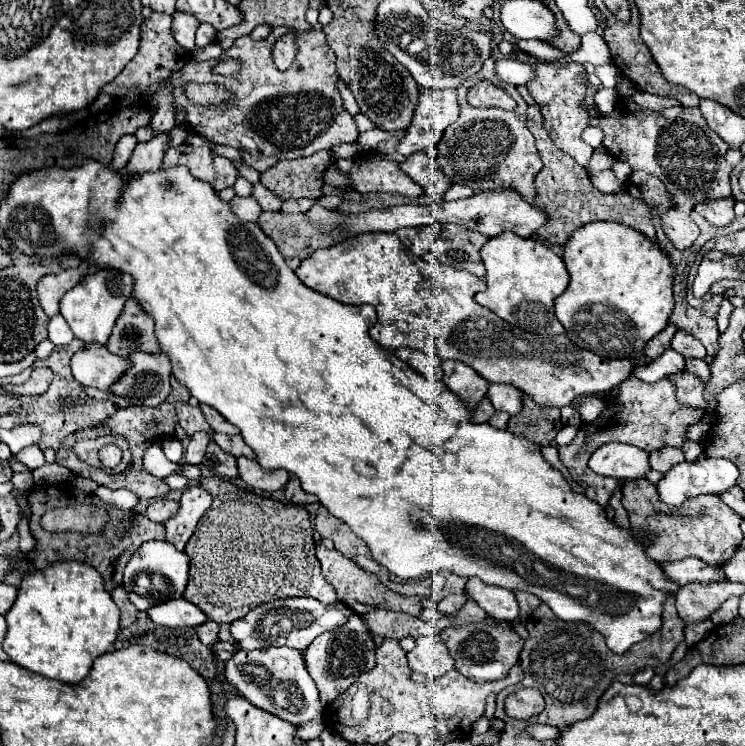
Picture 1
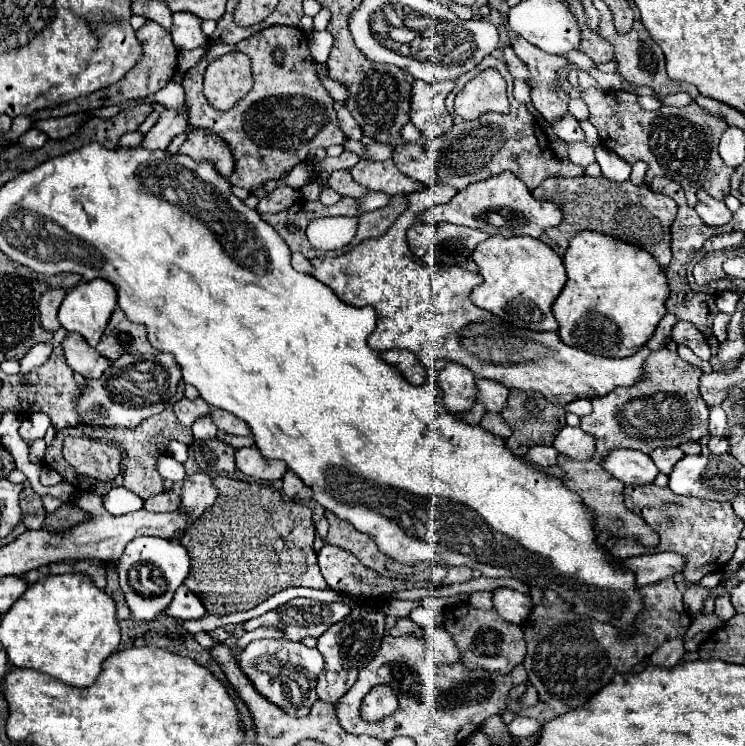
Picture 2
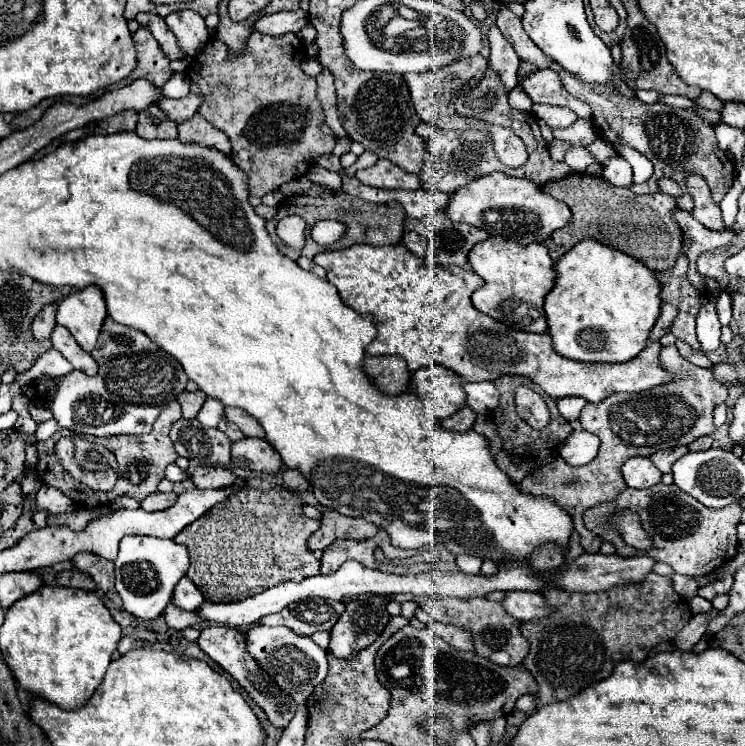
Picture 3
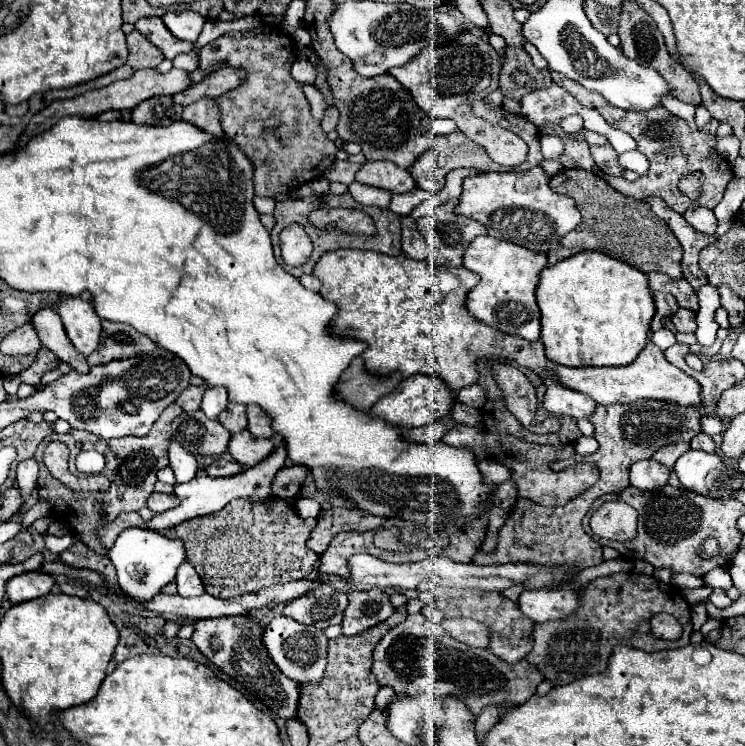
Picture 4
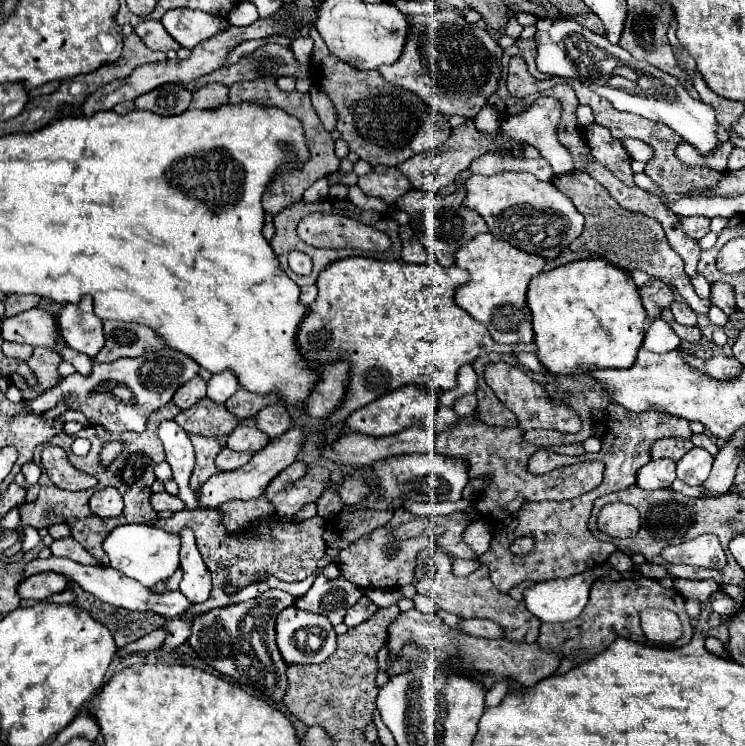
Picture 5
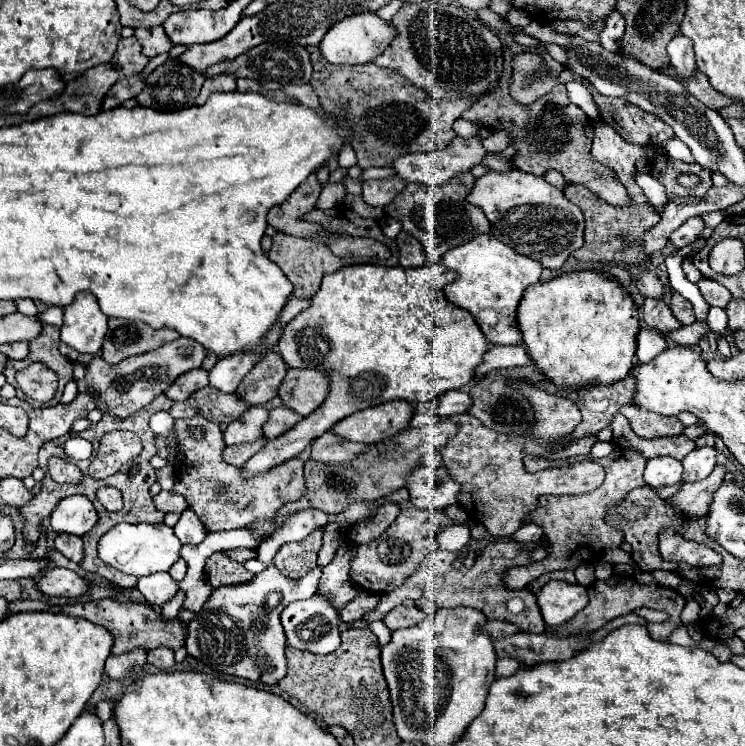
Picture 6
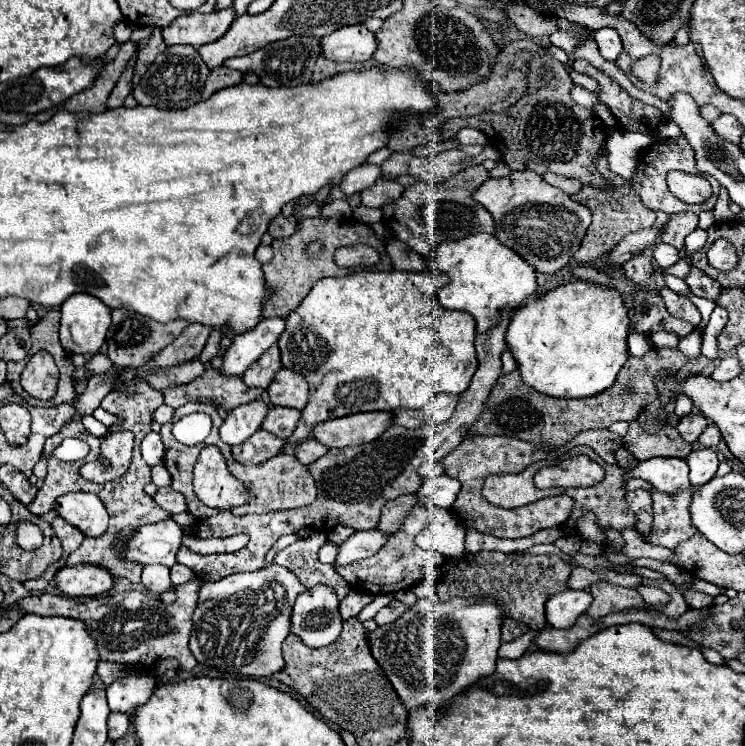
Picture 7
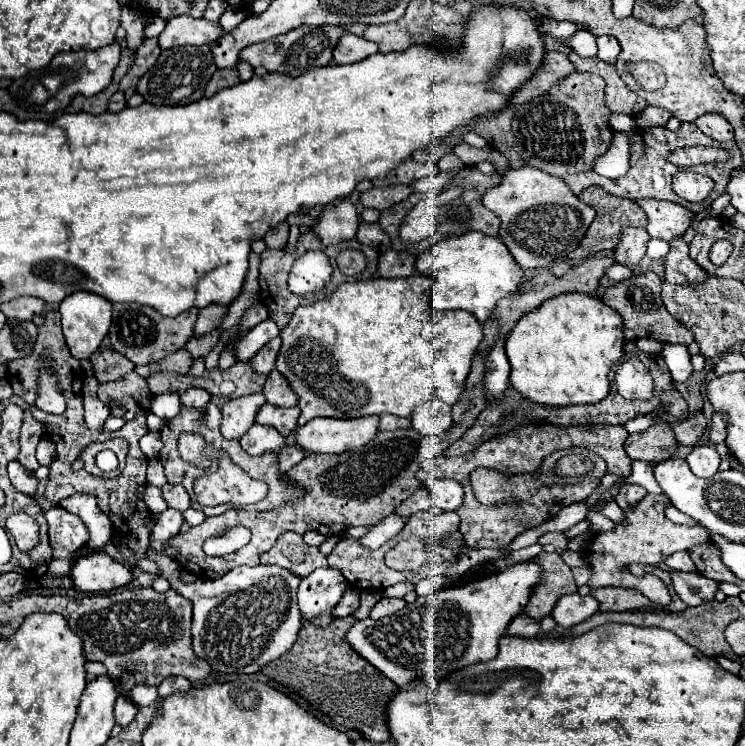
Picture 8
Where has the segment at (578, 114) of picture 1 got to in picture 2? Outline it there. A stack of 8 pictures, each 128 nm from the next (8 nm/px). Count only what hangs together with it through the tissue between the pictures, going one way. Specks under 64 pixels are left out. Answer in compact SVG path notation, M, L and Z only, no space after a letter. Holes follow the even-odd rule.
M514 36L510 42L516 56L528 66L530 70L530 84L532 84L532 104L534 108L550 122L568 112L568 100L570 96L562 90L554 92L554 82L560 84L560 70L568 64L566 58L548 54L526 40L520 40L520 36ZM570 142L570 160L582 168L594 162L594 148L586 146L584 142Z

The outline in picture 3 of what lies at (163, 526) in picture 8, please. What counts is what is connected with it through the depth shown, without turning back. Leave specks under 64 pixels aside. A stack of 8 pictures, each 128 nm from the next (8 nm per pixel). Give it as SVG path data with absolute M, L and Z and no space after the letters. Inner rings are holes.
M124 536L120 540L120 552L116 558L116 592L124 602L124 610L142 618L158 618L172 598L172 590L186 574L190 560L184 544L176 544L166 538L150 536Z

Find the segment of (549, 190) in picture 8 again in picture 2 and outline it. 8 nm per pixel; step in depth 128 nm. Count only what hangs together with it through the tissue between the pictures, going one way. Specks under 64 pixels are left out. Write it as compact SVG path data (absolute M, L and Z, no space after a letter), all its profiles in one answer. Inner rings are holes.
M502 172L494 178L488 178L484 182L470 184L468 188L460 190L450 202L438 204L428 208L418 220L428 222L428 224L440 224L440 222L450 222L450 224L460 224L468 228L478 228L492 234L500 234L504 238L512 236L532 236L540 238L544 230L554 228L562 220L562 208L554 202L546 200L536 200L530 190L512 174L512 172Z

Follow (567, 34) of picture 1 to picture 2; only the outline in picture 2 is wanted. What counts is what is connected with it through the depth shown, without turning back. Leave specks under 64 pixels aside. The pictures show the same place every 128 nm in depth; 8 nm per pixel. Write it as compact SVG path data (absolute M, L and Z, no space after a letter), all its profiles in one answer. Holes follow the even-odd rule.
M584 22L582 28L582 36L586 38L584 46L586 48L586 54L596 62L596 64L602 64L602 62L610 62L614 58L614 52L612 52L612 44L608 40L604 40L596 30L590 30Z

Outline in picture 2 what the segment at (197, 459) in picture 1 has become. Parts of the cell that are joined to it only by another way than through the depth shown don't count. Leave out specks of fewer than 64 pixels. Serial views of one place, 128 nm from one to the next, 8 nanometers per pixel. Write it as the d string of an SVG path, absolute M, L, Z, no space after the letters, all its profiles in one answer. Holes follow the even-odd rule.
M202 416L200 420L196 420L192 424L192 432L194 432L194 438L198 440L208 440L208 438L214 438L216 436L216 424L212 424L212 416Z

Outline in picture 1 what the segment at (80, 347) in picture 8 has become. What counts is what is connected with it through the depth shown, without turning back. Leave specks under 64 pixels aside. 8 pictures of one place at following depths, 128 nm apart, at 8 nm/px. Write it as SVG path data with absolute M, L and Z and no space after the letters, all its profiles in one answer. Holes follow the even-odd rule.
M110 268L98 270L94 274L88 274L84 280L80 280L80 284L76 284L76 288L64 294L64 298L60 300L60 314L70 324L74 336L80 338L82 342L106 344L112 326L122 312L124 302L130 298L130 292L132 292L130 276L124 276L124 272L110 270Z

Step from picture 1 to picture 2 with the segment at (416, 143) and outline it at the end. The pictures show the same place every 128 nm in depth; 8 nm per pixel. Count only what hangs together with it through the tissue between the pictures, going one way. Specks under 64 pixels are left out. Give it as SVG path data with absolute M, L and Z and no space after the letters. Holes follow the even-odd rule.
M414 80L412 84L410 120L416 128L422 130L428 140L452 128L452 116L444 106L444 100L452 92L452 88L452 80L438 84L424 84L422 80ZM378 142L366 144L366 146L364 146L364 152L366 152L366 158L364 158L364 160L370 160L370 162L374 162L374 160L386 160L386 158L390 158L390 154L392 154L392 150L390 150L388 146L378 144Z

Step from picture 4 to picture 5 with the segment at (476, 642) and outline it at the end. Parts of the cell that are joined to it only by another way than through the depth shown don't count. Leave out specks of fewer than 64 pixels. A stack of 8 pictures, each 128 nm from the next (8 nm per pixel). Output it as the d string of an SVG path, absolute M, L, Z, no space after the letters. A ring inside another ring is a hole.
M462 620L462 632L482 638L502 638L504 630L494 620Z

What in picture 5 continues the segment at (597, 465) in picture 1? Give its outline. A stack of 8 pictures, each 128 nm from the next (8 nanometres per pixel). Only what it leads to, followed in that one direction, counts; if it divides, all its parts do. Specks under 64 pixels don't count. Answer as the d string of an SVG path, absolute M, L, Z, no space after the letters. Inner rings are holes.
M668 458L660 460L650 460L646 466L638 470L638 480L636 486L644 490L660 490L660 488L670 488L670 484L676 478L676 462Z

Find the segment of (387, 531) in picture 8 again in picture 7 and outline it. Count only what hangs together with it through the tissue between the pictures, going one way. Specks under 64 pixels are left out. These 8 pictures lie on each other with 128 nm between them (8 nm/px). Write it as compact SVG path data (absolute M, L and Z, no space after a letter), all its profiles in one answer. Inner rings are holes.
M378 528L354 532L344 544L340 544L336 564L350 564L350 562L356 562L360 558L374 556L384 546L384 540L388 540L388 536L390 534L380 532Z

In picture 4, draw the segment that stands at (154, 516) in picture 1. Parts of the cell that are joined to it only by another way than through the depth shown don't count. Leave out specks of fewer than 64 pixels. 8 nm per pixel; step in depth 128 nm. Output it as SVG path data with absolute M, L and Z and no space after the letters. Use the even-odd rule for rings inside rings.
M154 492L148 498L148 508L154 510L154 512L164 512L164 510L176 508L178 506L178 500L180 498L176 494L158 494L158 492Z

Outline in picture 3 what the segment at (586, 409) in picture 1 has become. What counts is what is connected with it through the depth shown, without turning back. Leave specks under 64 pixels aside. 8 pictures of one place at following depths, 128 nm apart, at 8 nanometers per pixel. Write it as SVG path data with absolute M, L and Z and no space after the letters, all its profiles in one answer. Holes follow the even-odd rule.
M560 398L560 400L556 400L556 406L558 406L558 412L566 420L574 422L574 420L578 420L582 408L586 406L586 400L584 398Z

